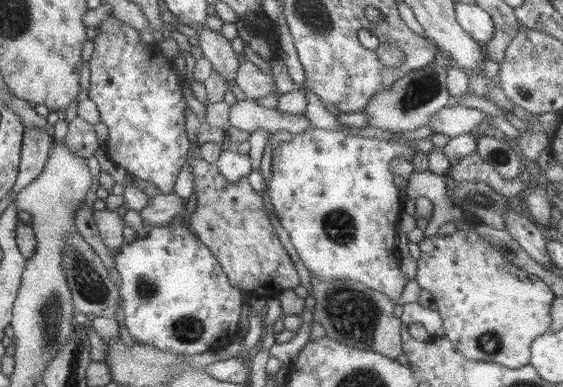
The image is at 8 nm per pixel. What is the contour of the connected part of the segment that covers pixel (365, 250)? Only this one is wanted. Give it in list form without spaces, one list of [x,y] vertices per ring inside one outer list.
[[[308,128],[292,135],[292,140],[272,150],[271,172],[268,180],[262,178],[260,169],[251,169],[247,175],[254,192],[262,196],[268,188],[268,197],[280,225],[288,232],[292,245],[309,271],[320,281],[352,280],[387,295],[396,302],[402,297],[406,279],[400,271],[400,254],[394,234],[399,228],[405,209],[405,183],[396,179],[390,169],[392,159],[405,157],[412,162],[414,150],[407,143],[396,143],[346,133],[340,130]]]

